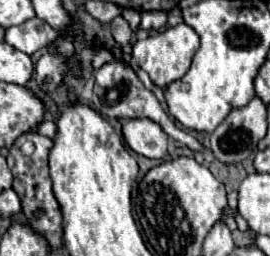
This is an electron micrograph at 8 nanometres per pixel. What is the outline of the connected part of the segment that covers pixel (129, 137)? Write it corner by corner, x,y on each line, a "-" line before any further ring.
131,118
123,124
123,138
127,146
147,158
165,158
169,136
157,122
149,118

